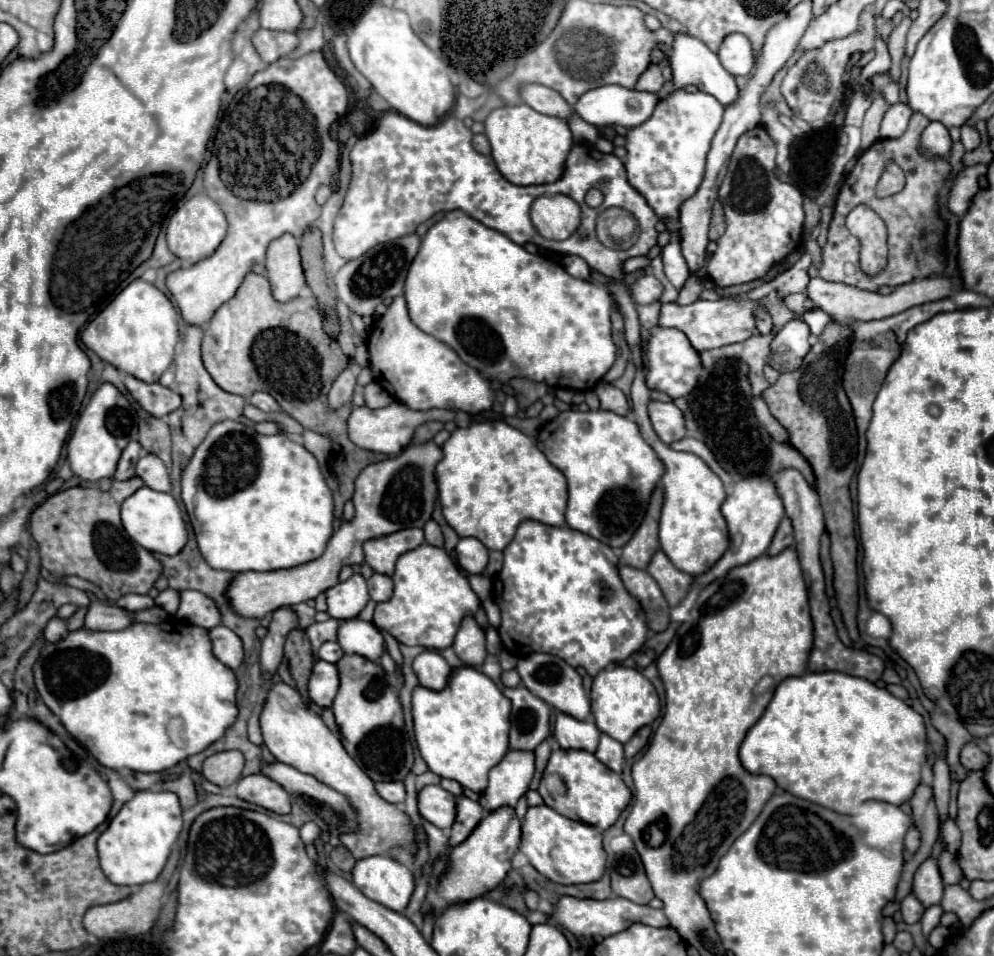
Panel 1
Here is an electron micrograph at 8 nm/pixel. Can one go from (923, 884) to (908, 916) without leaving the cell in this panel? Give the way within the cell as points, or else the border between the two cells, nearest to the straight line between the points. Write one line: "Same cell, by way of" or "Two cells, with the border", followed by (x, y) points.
Two cells, with the border (912, 892), (922, 902), (922, 905), (924, 905), (924, 907), (927, 908)

